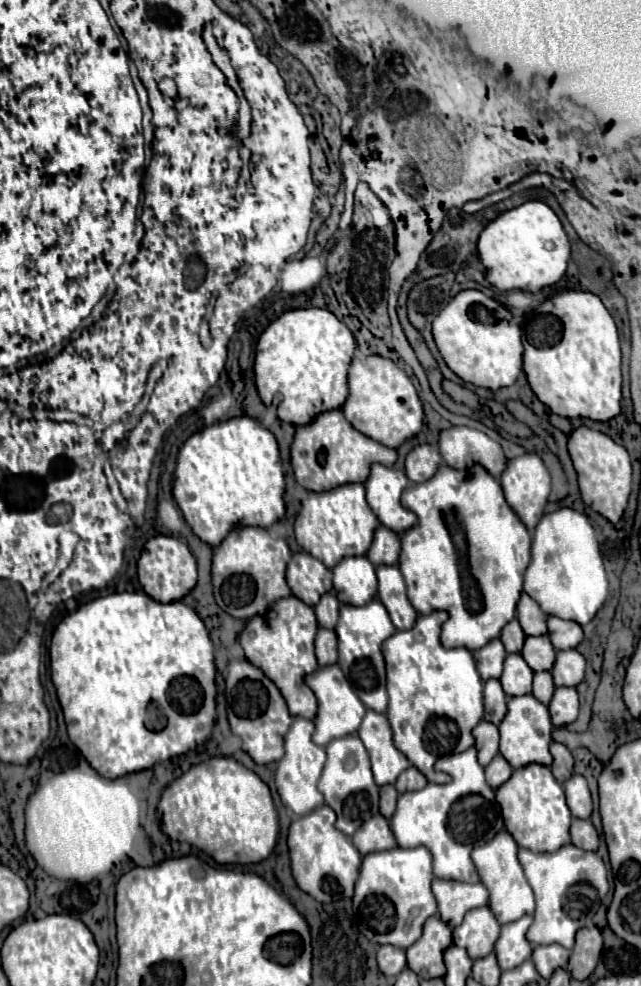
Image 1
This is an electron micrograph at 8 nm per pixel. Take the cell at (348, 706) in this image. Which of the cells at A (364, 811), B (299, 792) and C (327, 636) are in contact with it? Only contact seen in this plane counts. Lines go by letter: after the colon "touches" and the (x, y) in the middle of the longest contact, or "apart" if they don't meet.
A: touches (341, 736)
B: touches (312, 735)
C: touches (327, 664)

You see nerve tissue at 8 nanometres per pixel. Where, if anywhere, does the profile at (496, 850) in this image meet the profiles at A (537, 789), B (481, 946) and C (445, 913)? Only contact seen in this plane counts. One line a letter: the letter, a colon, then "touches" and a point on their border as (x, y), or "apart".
A: touches (512, 837)
B: touches (494, 915)
C: touches (486, 890)

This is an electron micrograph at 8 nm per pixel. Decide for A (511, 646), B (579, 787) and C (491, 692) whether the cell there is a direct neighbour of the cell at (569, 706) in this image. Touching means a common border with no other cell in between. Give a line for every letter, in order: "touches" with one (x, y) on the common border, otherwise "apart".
A: apart
B: apart
C: apart

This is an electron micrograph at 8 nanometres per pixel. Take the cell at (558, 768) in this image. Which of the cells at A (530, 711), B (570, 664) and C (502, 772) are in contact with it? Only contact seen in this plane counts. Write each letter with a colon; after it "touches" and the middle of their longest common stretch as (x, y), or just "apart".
A: touches (550, 753)
B: apart
C: apart

